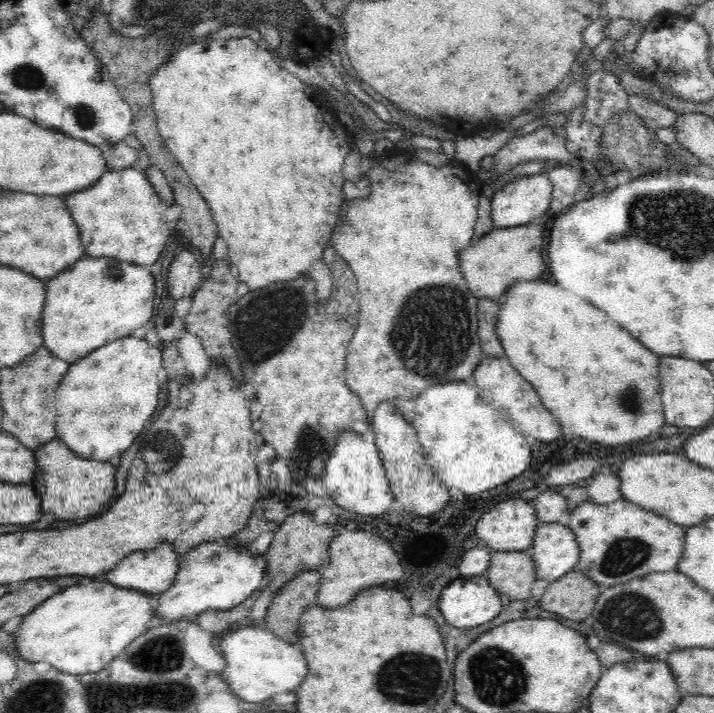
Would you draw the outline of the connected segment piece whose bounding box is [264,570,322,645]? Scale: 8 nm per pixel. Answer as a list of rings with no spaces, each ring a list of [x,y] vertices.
[[[305,570],[292,577],[276,594],[269,604],[264,618],[264,628],[290,644],[299,640],[299,618],[308,605],[317,603],[321,572]]]

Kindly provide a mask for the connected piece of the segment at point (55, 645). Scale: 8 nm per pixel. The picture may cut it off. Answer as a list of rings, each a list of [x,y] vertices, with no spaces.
[[[108,579],[84,580],[48,597],[21,620],[15,633],[17,651],[28,662],[48,661],[66,674],[98,672],[128,644],[148,632],[158,596],[120,589]]]

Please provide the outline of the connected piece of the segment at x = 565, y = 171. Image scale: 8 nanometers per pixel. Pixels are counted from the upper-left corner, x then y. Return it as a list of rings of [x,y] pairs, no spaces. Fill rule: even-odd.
[[[559,166],[554,169],[549,168],[546,175],[553,184],[550,212],[566,211],[572,206],[578,188],[583,186],[580,169],[572,166]]]

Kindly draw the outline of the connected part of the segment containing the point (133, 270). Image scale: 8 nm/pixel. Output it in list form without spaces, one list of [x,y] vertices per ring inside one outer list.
[[[80,258],[70,264],[60,276],[48,280],[46,284],[46,308],[44,308],[44,346],[60,360],[76,362],[109,344],[118,338],[122,339],[134,334],[142,328],[154,310],[154,276],[147,267],[136,266],[130,262],[118,262],[116,258]]]

